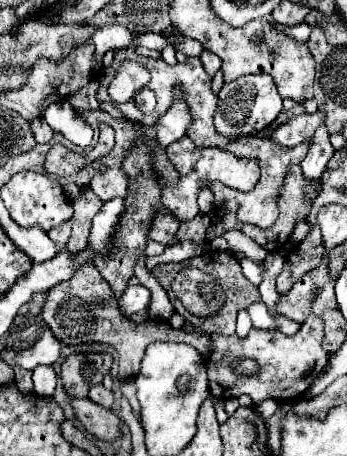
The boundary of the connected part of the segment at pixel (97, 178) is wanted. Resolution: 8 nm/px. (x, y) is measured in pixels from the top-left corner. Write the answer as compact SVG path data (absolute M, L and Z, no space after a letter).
M106 168L104 172L96 170L96 174L90 182L90 188L96 192L96 196L100 200L110 200L116 196L124 198L126 190L128 190L128 176L118 168L116 170Z

